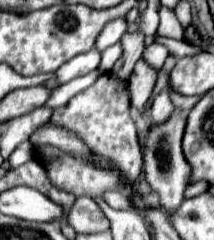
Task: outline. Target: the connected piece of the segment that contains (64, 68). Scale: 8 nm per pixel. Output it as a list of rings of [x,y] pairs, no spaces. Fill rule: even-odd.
[[[93,47],[89,53],[81,53],[81,55],[73,57],[71,61],[67,61],[65,65],[61,65],[61,69],[57,71],[57,79],[61,83],[67,83],[79,75],[85,75],[85,73],[97,69],[99,61],[101,61],[101,53]]]

